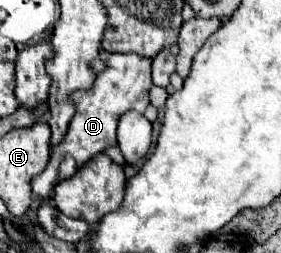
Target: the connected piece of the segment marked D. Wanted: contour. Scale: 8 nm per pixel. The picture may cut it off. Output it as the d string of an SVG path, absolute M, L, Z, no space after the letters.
M103 50L101 60L105 62L107 68L97 74L95 84L89 90L77 90L77 94L71 94L71 102L75 104L75 114L69 122L69 130L61 140L61 144L53 146L47 168L31 180L33 194L41 200L51 198L53 188L57 186L57 180L59 180L59 166L67 154L75 158L77 168L85 166L95 154L117 144L115 130L117 130L117 120L121 118L123 112L133 110L135 106L143 106L143 112L145 112L145 108L149 106L147 92L153 86L149 58L143 58L139 54L113 54Z

